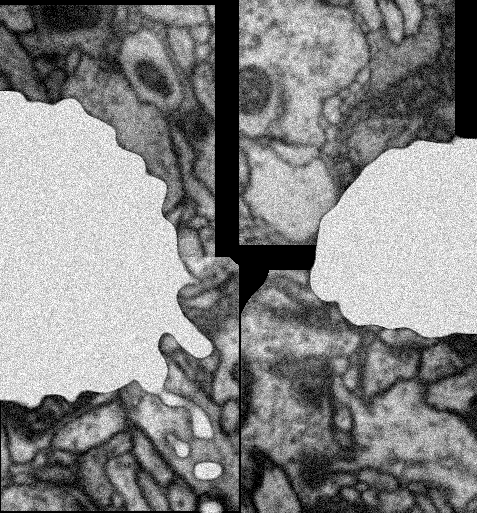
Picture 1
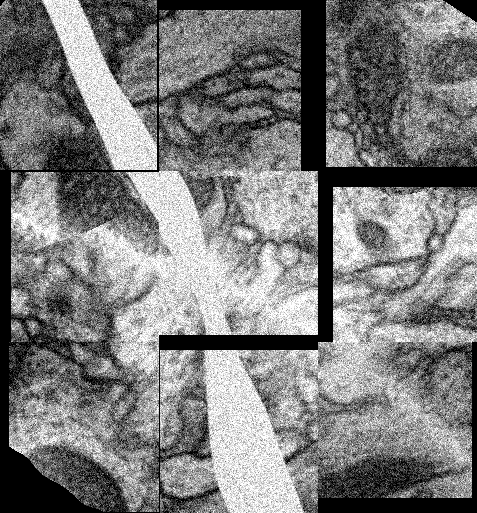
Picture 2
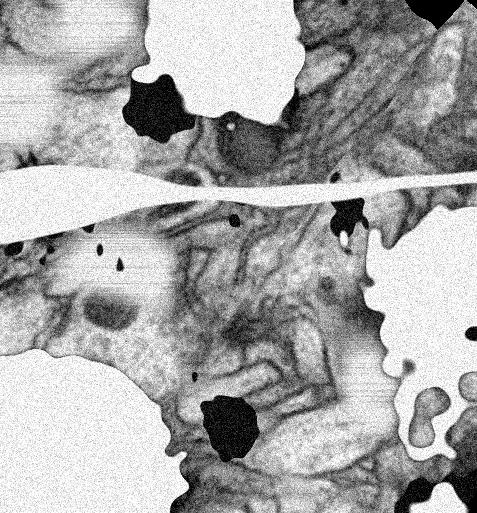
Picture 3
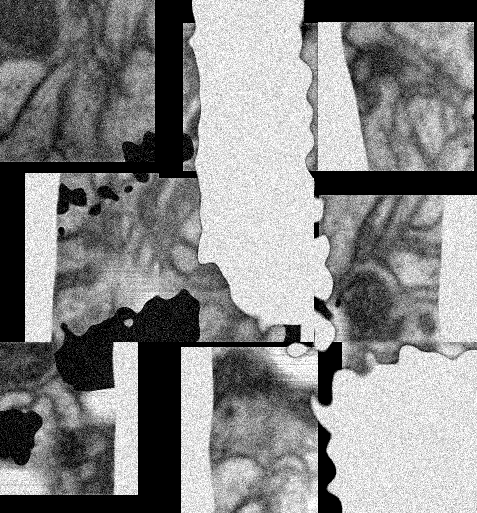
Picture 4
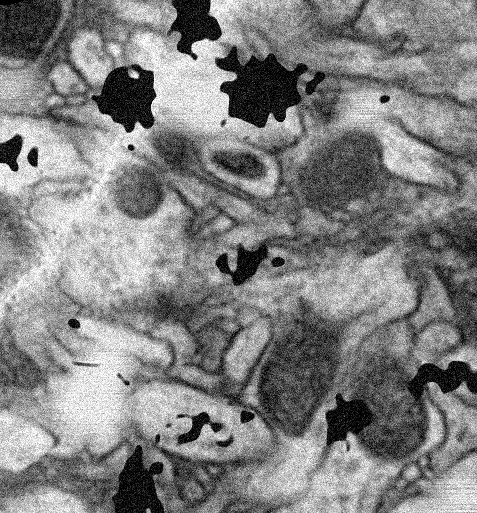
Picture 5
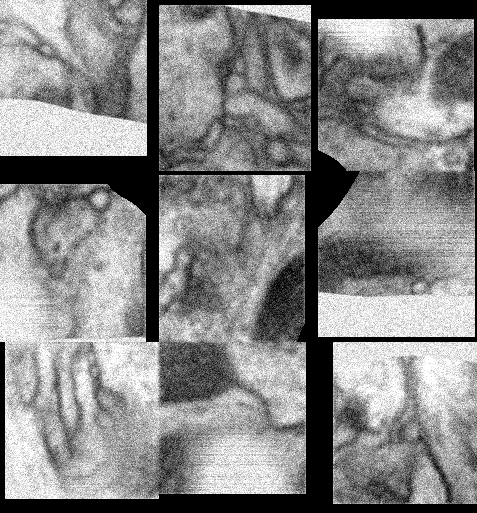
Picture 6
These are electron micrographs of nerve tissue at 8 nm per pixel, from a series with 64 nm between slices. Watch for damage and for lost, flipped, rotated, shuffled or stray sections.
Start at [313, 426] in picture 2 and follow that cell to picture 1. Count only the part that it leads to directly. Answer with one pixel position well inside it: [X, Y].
[44, 65]

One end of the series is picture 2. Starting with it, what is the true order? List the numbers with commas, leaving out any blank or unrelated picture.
2, 6, 1, 5, 3, 4

